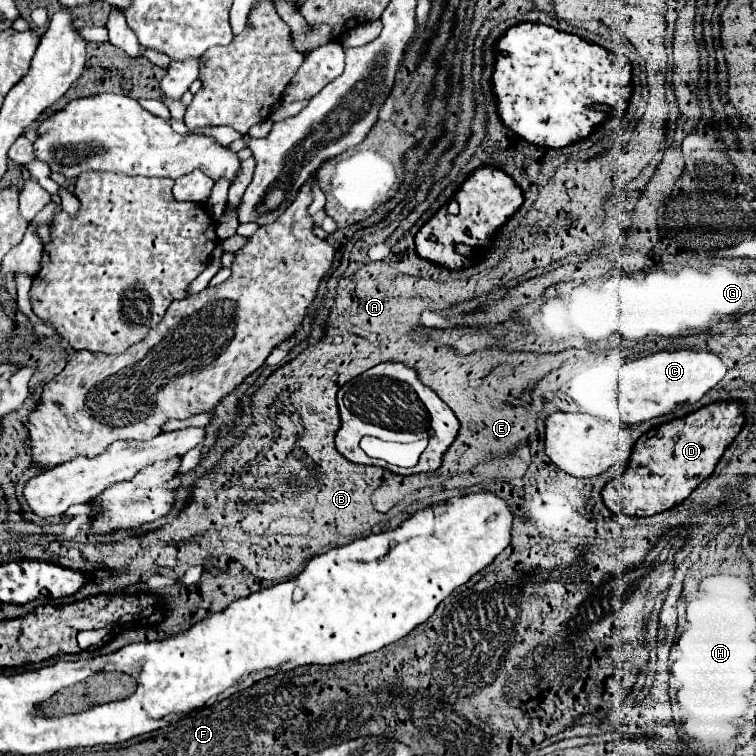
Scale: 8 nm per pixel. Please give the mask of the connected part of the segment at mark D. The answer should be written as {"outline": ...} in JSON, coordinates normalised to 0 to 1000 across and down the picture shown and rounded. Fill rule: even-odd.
{"outline":[[[946,530],[901,554],[890,554],[858,567],[840,586],[829,620],[806,636],[795,649],[800,668],[811,679],[840,684],[866,681],[898,668],[930,634],[943,626],[951,604],[970,586],[983,562],[983,530]]]}

